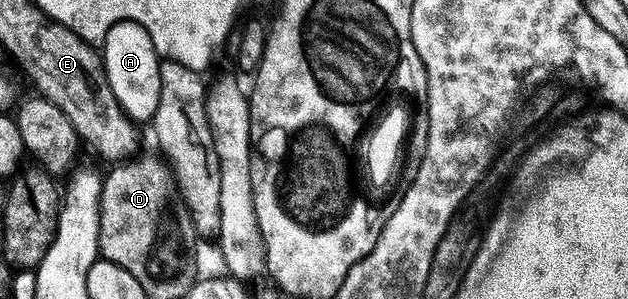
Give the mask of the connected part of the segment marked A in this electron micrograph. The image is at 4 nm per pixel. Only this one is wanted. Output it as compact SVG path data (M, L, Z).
M125 19L122 23L113 23L106 31L106 42L100 54L103 63L106 64L108 85L112 85L112 93L118 98L127 115L135 121L153 120L160 101L162 63L149 33L130 19Z

